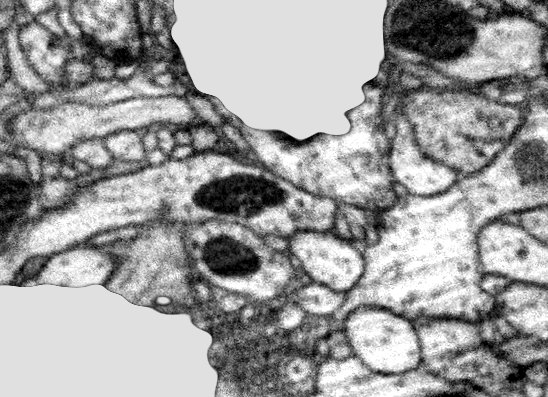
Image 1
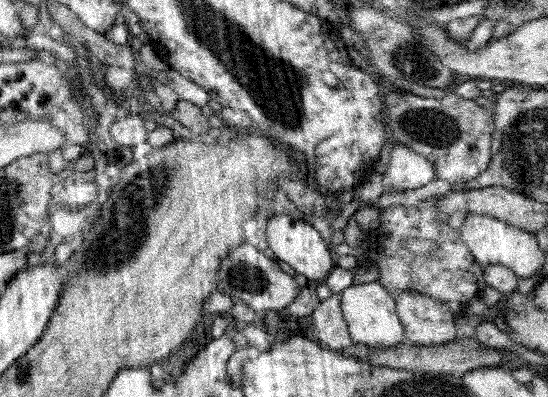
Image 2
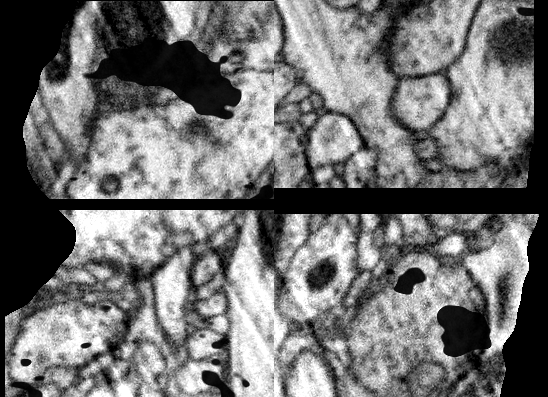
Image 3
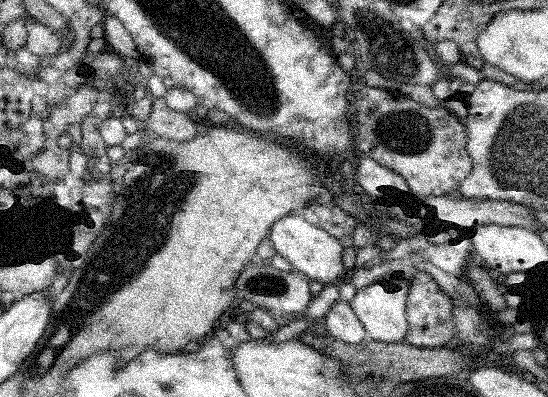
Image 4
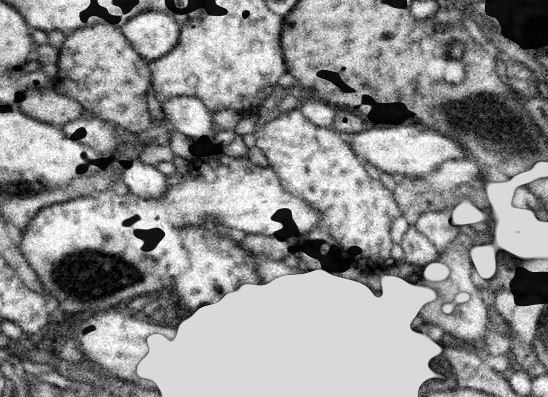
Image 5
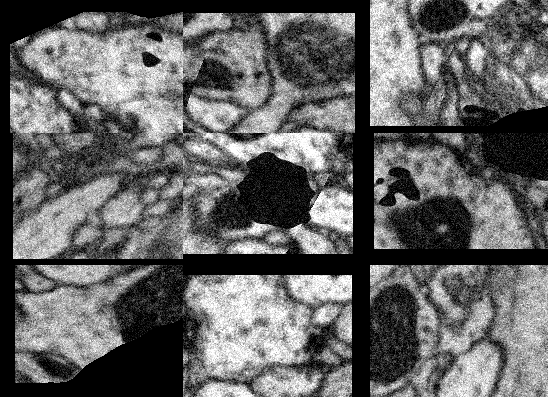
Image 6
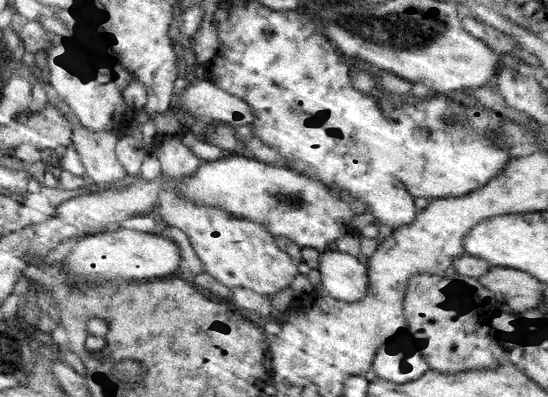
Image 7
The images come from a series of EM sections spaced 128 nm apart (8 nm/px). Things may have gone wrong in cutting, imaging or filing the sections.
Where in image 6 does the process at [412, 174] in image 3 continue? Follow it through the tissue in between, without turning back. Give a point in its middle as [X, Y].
[239, 326]

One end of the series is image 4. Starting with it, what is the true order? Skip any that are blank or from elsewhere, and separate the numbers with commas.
4, 2, 6, 1, 3, 7, 5

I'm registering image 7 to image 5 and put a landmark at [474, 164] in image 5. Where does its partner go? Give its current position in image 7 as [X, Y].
[78, 235]

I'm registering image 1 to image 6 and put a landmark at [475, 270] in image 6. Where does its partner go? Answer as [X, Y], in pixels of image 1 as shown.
[102, 191]

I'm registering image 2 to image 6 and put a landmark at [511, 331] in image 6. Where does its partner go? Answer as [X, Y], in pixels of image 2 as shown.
[111, 258]

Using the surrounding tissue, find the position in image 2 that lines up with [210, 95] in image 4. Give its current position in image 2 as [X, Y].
[227, 91]

